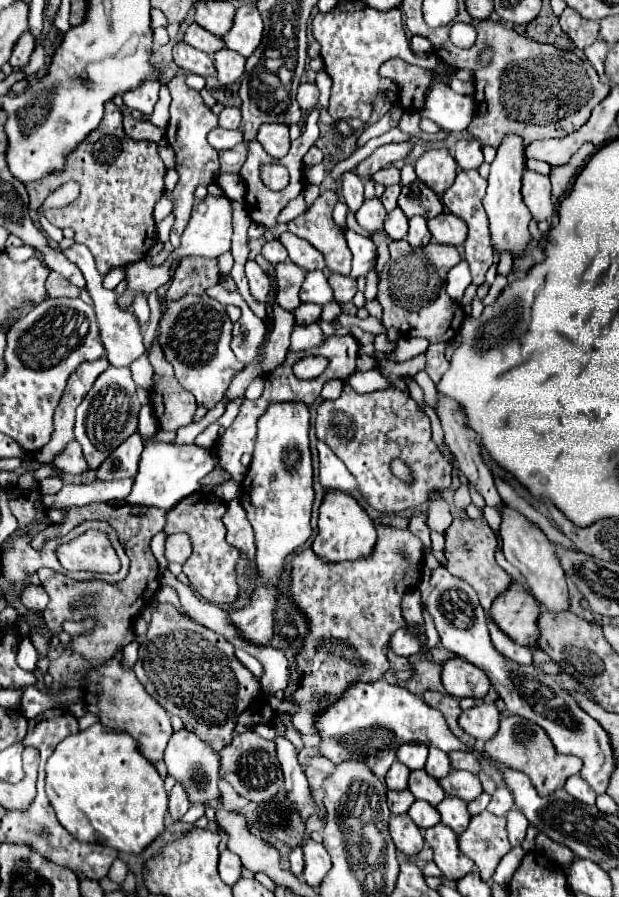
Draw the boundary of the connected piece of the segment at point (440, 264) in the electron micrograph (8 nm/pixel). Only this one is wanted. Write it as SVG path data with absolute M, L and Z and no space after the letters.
M392 240L390 260L386 262L380 282L378 300L384 308L382 322L386 328L398 328L406 336L426 338L430 344L450 342L464 320L464 310L446 292L446 272L462 258L454 246L430 242L422 248L412 248L406 240Z

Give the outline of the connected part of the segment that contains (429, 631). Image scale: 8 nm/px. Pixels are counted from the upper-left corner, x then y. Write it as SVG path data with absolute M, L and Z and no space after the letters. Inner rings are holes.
M421 603L422 606L422 612L423 612L423 619L425 622L425 633L427 636L427 650L432 649L439 641L439 635L435 629L435 625L433 622L433 618L429 614L429 612L426 610L424 605Z

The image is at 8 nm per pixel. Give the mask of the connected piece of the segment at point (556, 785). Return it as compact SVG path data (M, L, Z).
M508 716L508 718L500 720L498 734L486 742L484 750L490 758L502 762L502 766L510 766L510 770L524 772L532 780L538 794L542 794L542 796L550 796L552 792L564 788L566 780L574 774L578 774L582 768L580 758L558 754L554 744L550 744L548 734L538 724L534 724L522 716Z

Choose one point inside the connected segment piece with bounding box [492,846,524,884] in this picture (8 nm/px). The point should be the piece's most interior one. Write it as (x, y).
(511, 861)

